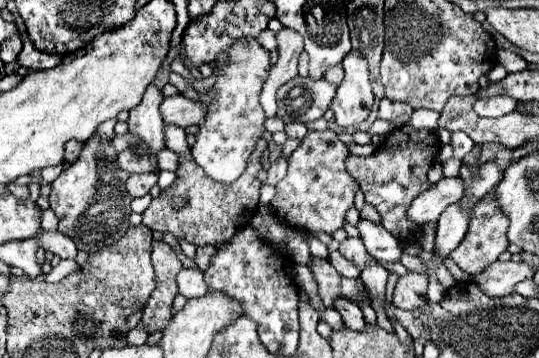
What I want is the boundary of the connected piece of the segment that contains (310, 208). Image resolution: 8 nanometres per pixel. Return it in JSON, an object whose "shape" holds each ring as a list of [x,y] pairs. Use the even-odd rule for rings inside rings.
{"shape":[[[308,131],[300,147],[288,159],[288,175],[276,185],[278,193],[272,199],[276,215],[286,225],[298,227],[300,231],[324,231],[332,235],[340,229],[346,221],[346,211],[354,205],[356,191],[360,189],[360,183],[346,171],[346,157],[348,147],[334,131]]]}

